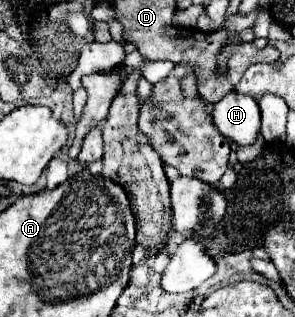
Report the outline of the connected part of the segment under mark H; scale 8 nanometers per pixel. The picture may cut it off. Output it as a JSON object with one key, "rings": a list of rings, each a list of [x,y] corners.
{"rings":[[[234,89],[212,103],[212,117],[218,131],[238,145],[254,143],[260,131],[260,109],[254,97]]]}

